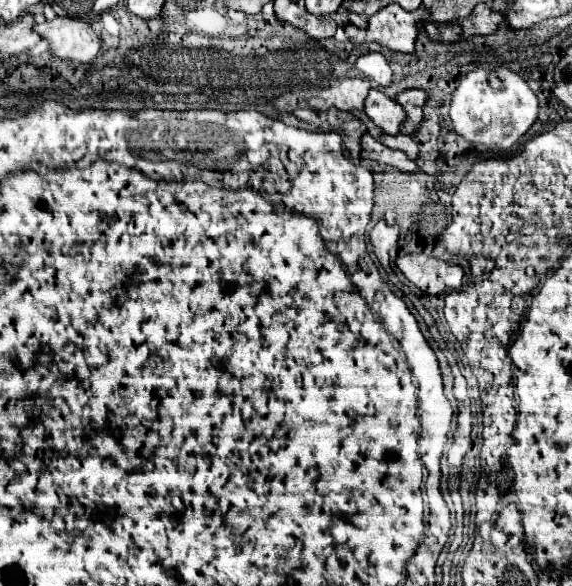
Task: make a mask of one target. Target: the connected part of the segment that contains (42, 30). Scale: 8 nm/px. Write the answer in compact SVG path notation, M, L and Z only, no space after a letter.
M55 17L53 21L39 23L35 29L39 37L49 43L53 57L89 63L99 51L99 39L89 23Z

